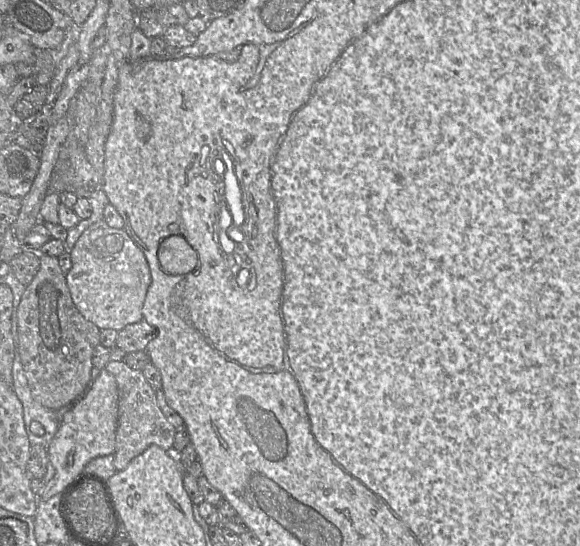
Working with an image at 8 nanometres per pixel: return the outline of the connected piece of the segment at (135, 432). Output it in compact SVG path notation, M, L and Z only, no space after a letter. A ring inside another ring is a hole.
M110 361L105 370L115 377L118 387L118 424L114 451L117 472L124 470L133 458L142 454L150 445L158 445L167 452L173 452L177 429L168 422L159 408L156 391L147 382L142 370L133 370L119 361Z

